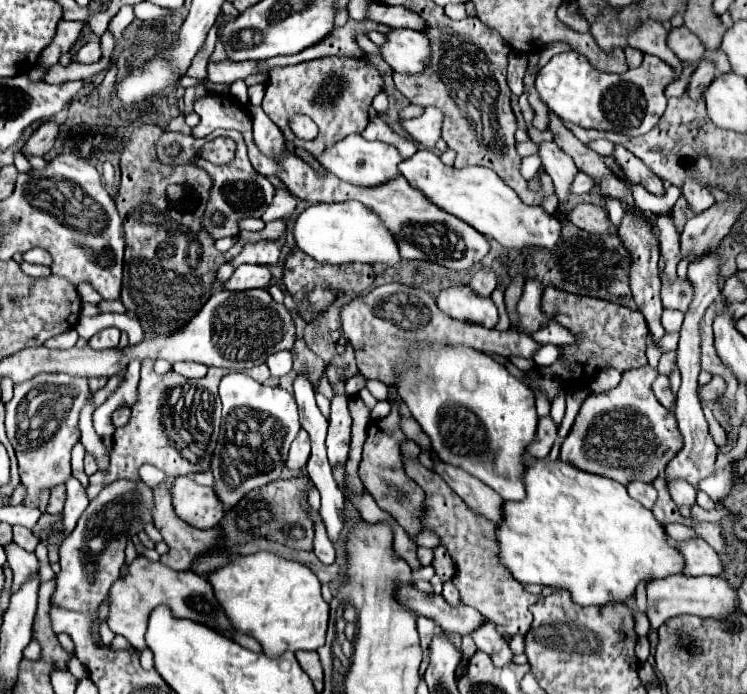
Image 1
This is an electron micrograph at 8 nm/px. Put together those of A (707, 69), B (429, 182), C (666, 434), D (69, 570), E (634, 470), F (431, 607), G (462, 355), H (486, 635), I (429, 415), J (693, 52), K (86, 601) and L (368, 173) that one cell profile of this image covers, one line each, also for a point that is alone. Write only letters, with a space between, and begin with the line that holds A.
A
B
C E
D K
F
G I
H
J
L

